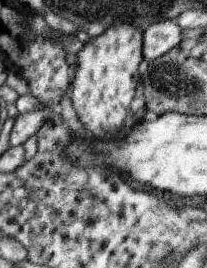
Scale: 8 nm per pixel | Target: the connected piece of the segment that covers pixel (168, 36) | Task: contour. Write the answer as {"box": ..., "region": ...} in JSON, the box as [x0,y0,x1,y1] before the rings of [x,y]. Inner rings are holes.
{"box":[142,19,181,63],"region":[[[174,19],[158,20],[142,33],[142,58],[146,63],[166,54],[181,39],[181,28]]]}

